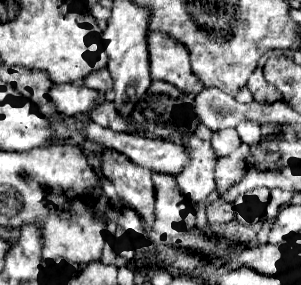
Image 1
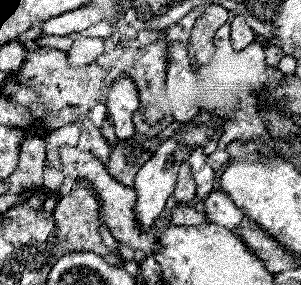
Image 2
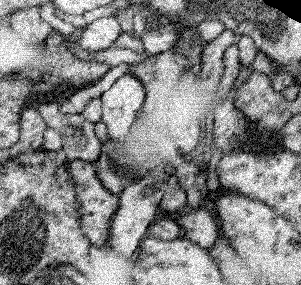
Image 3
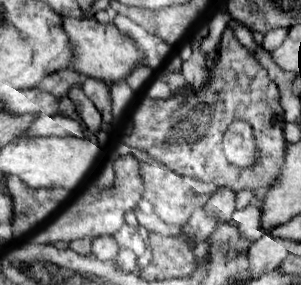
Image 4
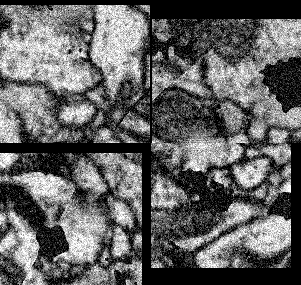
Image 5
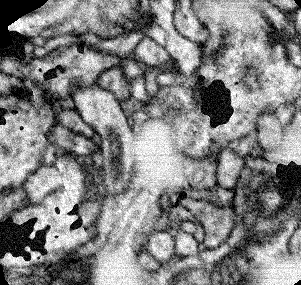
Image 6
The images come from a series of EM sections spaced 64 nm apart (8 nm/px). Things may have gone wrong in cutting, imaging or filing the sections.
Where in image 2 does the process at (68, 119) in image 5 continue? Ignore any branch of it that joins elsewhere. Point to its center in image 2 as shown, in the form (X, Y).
(220, 208)

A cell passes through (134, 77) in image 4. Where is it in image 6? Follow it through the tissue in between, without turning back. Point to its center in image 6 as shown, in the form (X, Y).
(113, 79)

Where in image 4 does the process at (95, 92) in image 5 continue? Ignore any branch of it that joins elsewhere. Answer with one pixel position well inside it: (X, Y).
(57, 85)

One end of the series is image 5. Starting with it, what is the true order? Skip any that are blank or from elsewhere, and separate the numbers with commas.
5, 1, 3, 2, 6, 4

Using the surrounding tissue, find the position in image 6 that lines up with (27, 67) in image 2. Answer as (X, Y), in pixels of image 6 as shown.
(280, 68)

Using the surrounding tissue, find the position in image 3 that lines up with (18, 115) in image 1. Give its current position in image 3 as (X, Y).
(247, 238)

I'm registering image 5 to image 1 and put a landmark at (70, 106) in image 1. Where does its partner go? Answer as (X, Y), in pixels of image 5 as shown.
(60, 122)

